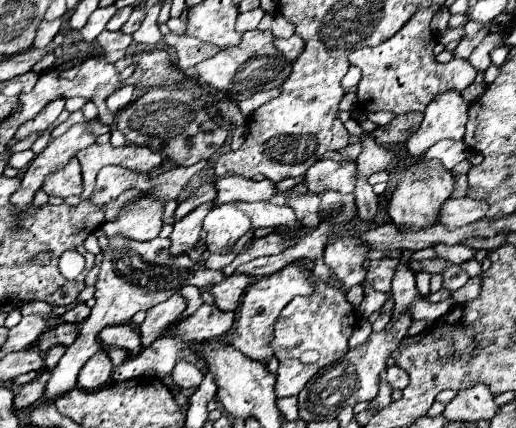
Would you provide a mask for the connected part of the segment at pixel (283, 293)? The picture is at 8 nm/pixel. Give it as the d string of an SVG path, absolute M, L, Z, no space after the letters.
M291 263L287 267L283 267L281 271L269 275L269 279L259 279L253 285L247 287L245 297L241 299L239 305L239 319L235 323L235 331L233 331L233 341L231 345L235 349L239 349L243 355L247 355L249 359L261 361L265 363L269 357L273 357L271 351L271 339L273 339L273 323L279 317L281 309L297 295L311 295L313 281L311 281L311 269L299 265L299 263Z

